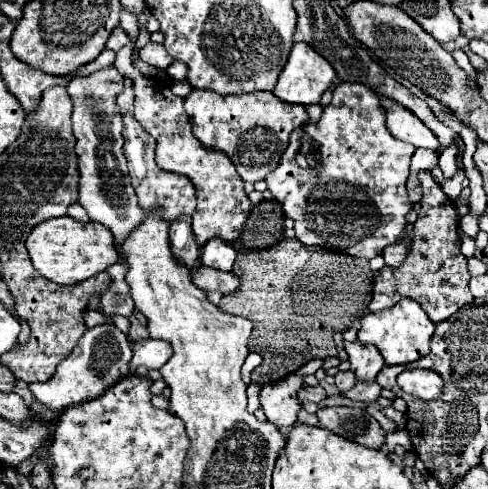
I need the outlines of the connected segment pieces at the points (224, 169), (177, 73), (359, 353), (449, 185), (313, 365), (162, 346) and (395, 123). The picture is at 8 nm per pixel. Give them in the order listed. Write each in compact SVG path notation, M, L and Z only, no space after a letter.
M123 9L119 27L123 27L123 31L129 35L129 43L117 51L115 67L125 79L131 79L131 85L135 89L135 119L157 141L155 161L163 171L185 175L197 189L197 209L191 223L195 241L199 245L207 243L207 239L213 239L213 237L219 237L227 243L235 241L241 235L243 223L251 209L251 203L243 189L243 179L239 179L239 173L235 171L235 165L227 159L227 155L223 155L221 151L207 151L207 147L203 147L193 137L191 121L183 109L183 99L173 95L167 85L159 85L157 79L145 77L139 73L139 69L133 67L131 53L139 37L137 17L131 11Z
M173 61L169 67L167 67L167 73L177 79L177 81L183 81L185 75L187 75L187 65L181 63L181 61Z
M347 341L345 351L349 355L351 371L355 373L357 381L365 381L365 383L375 381L377 373L385 365L385 361L379 355L379 351L375 347L371 347L371 345L361 345L359 341L353 341L353 343Z
M459 157L455 158L456 166L458 168L455 175L450 180L439 183L444 193L452 200L456 199L463 189L462 181L465 179L465 173L458 166L460 160L461 158Z
M313 359L295 373L291 373L287 379L279 381L277 385L265 385L260 392L261 409L265 411L265 417L269 423L273 423L277 429L287 429L295 425L297 411L301 409L299 401L295 401L295 395L299 391L299 385L303 385L303 377L315 373L323 367L323 359Z
M141 339L141 341L135 341L135 353L129 365L131 369L137 369L139 365L147 369L161 369L171 355L173 355L173 349L169 341Z
M381 97L381 105L387 111L385 123L393 137L397 137L401 141L409 141L415 147L425 147L425 149L437 151L439 141L435 139L435 135L431 135L431 129L427 129L409 109L405 109L397 101L385 99L385 97Z

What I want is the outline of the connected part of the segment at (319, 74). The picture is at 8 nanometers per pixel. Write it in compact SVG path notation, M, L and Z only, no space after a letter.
M295 43L273 95L285 103L319 103L323 91L333 83L335 77L337 75L331 65L317 51L313 51L307 43Z

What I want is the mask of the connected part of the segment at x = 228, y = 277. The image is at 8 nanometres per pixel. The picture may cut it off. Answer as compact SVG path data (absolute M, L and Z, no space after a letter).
M199 267L193 273L193 283L203 291L221 291L223 295L239 287L239 279L229 271L211 271L209 267Z

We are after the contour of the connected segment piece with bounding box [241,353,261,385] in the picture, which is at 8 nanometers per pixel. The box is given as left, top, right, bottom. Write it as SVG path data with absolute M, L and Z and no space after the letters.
M251 353L251 355L247 357L247 361L243 363L243 371L241 371L241 373L243 373L243 381L245 381L247 385L251 383L251 379L249 379L251 371L253 371L253 369L255 369L259 363L261 363L261 357L259 357L257 353Z

